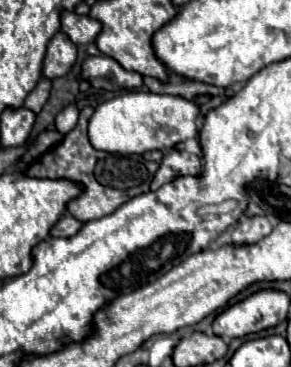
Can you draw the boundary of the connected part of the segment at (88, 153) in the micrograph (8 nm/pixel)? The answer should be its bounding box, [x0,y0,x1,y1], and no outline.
[26,106,158,222]

